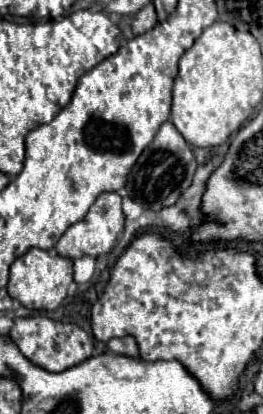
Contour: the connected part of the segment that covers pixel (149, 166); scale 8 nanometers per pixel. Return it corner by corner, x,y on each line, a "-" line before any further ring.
166,121
156,133
154,141
142,151
136,165
132,167
126,189
130,199
134,199
138,205
160,211
164,207
174,205
178,197
190,187
194,171
196,171
196,159
192,155
192,149
182,139
182,135
178,135
178,129

